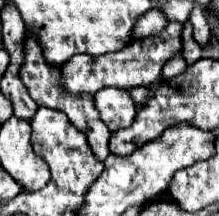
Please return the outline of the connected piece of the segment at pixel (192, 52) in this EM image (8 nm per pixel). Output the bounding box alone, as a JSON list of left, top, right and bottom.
[182,21,202,66]

